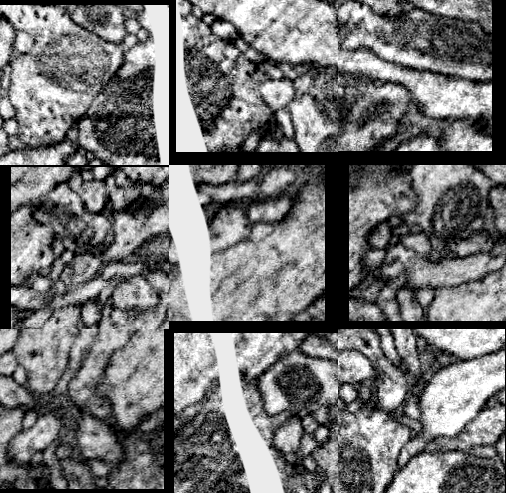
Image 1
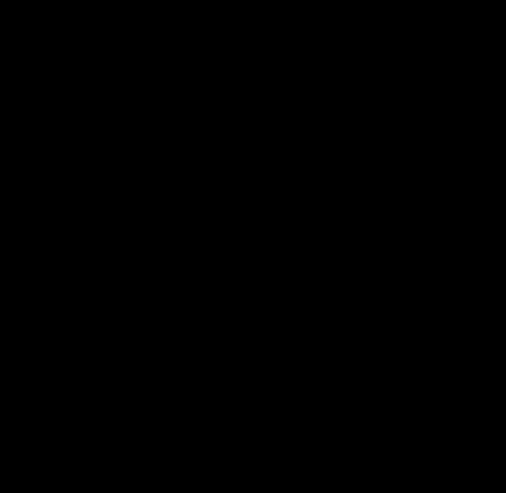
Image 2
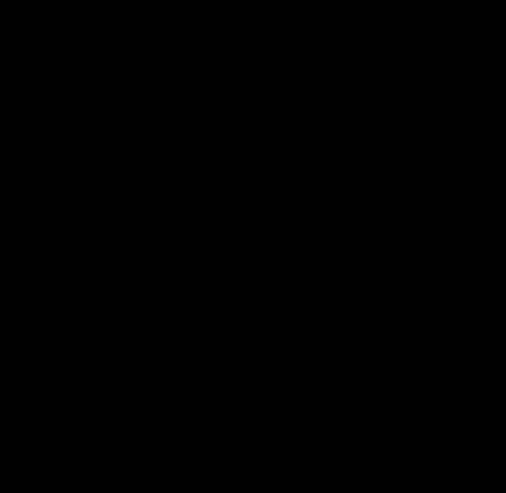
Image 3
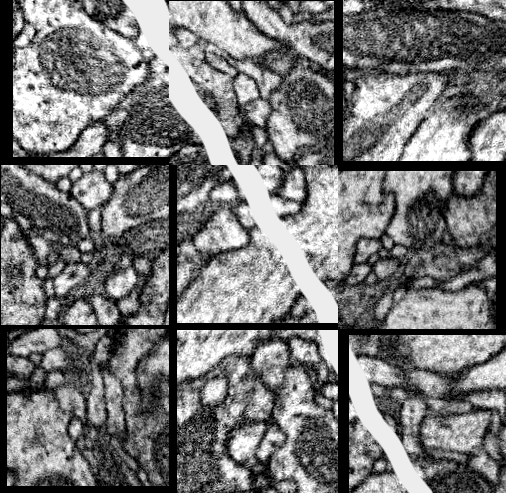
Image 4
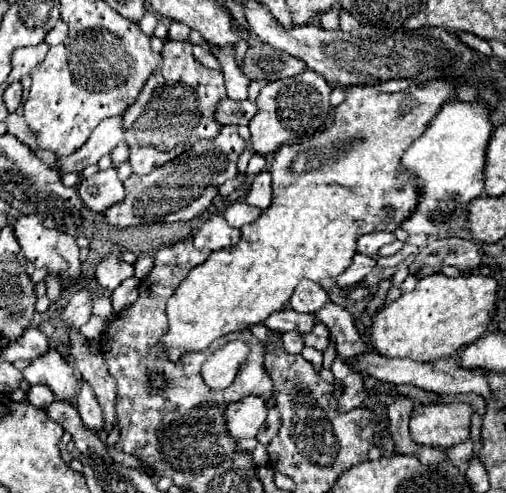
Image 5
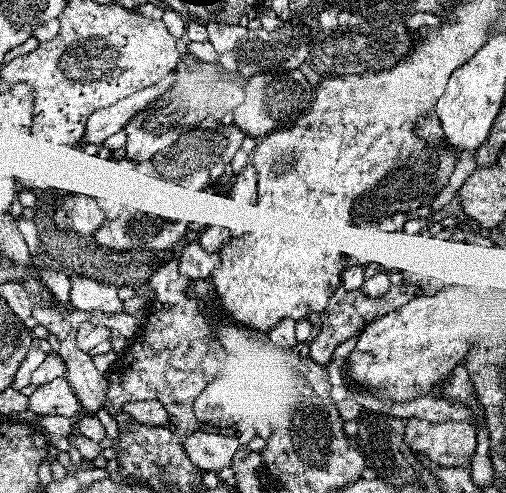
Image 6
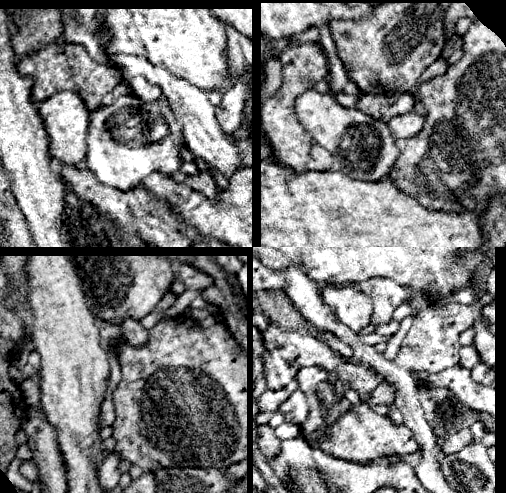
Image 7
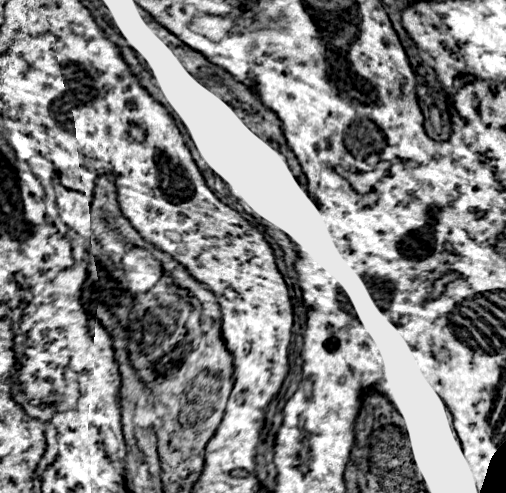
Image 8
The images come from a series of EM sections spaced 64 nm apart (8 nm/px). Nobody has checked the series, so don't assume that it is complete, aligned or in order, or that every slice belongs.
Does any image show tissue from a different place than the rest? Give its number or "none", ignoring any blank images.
8

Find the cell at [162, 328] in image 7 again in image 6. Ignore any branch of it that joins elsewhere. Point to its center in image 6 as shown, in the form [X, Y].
[183, 107]

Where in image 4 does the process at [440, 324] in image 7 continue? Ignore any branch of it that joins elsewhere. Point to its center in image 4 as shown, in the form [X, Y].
[80, 320]

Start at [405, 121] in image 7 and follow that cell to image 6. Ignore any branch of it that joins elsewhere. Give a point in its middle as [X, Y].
[209, 451]

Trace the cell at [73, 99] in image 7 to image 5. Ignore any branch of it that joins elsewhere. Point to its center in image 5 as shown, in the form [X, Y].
[505, 154]

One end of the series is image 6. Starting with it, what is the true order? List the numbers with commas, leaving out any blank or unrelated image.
6, 5, 4, 1, 7

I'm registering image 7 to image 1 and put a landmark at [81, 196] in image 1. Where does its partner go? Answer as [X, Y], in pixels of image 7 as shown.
[297, 418]

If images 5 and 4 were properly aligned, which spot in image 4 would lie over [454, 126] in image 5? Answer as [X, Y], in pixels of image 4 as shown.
[458, 107]

